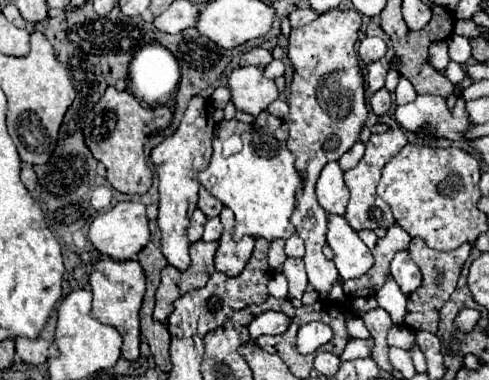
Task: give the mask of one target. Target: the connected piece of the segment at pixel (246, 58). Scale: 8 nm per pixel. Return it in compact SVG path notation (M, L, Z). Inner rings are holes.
M254 48L254 50L246 52L246 54L242 54L242 58L240 58L240 66L250 66L250 64L254 64L254 66L258 66L260 70L262 70L266 64L270 64L270 62L272 62L272 54L270 54L268 50L264 50L264 48Z

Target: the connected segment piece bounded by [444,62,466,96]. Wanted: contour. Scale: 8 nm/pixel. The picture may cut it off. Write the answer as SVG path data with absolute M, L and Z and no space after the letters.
M450 62L444 74L446 74L446 78L448 78L448 80L454 84L454 96L462 96L460 82L466 78L466 74L464 74L462 66L460 66L460 64L456 64L456 62Z

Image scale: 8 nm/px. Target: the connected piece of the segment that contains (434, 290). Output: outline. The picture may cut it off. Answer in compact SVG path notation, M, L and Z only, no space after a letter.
M414 238L410 242L408 252L410 252L412 260L418 264L418 268L424 272L424 282L422 282L422 288L416 290L416 294L408 296L408 312L404 316L404 324L408 328L418 332L418 330L422 330L422 324L424 324L424 330L428 330L428 332L438 330L438 310L448 302L450 294L456 290L460 270L464 266L464 262L468 260L470 250L472 250L470 244L464 244L464 246L456 248L456 250L450 250L450 252L440 252L440 250L428 248L422 238Z

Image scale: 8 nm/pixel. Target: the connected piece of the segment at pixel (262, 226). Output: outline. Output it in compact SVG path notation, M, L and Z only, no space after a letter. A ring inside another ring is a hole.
M262 112L256 116L252 124L242 124L238 120L224 120L214 130L214 154L204 172L198 174L200 184L206 190L212 190L224 206L228 206L236 216L234 240L238 242L242 236L262 236L266 240L288 238L294 234L294 226L290 224L290 216L296 204L296 190L302 186L302 178L294 166L294 154L286 148L288 140L288 124L270 112ZM230 134L238 134L244 142L240 154L230 158L222 158L222 140Z

